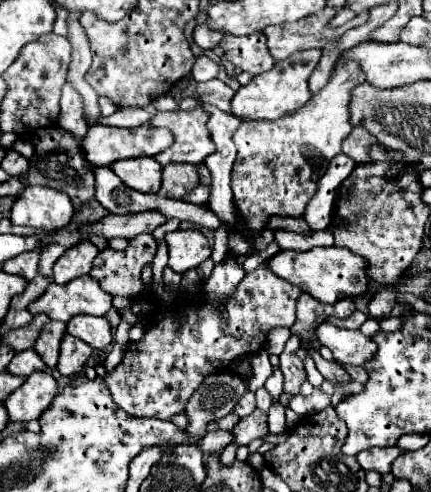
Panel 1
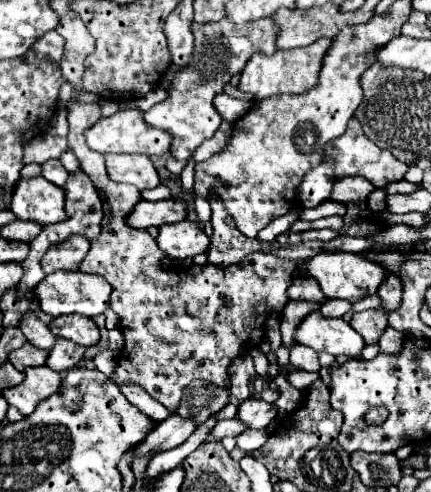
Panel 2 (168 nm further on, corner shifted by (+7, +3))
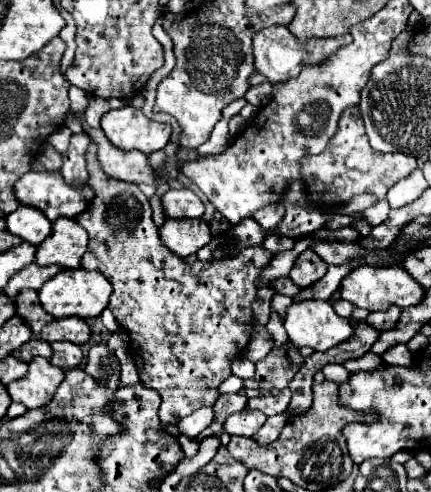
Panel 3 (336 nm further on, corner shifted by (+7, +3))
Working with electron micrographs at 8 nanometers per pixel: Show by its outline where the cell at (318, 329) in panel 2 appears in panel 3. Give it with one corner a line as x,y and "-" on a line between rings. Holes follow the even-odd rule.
304,300
294,302
284,318
284,328
292,346
310,346
312,350
330,350
352,338
352,324
334,312
330,302

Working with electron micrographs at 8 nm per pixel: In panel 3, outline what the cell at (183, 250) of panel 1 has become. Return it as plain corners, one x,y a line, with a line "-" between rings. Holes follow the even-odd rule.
184,218
184,220
166,220
164,226
160,228
160,240
170,252
184,258
196,254
202,246
206,246
212,240
212,236
204,220

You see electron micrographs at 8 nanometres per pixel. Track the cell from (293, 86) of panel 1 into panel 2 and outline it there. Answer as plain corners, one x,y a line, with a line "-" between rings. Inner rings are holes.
320,38
314,44
304,46
304,48
276,50
272,56
256,52
248,60
246,68
242,70
242,78
240,78
238,88
242,92
254,94
256,100
262,100
262,98
272,96
272,94
302,94
316,84
320,68
322,68
322,60
324,60
328,48
332,46
332,42
334,42
332,38

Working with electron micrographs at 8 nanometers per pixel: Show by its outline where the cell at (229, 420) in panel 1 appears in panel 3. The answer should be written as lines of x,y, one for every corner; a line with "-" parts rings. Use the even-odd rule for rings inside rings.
222,394
220,400
214,404
214,410
216,410
216,418
220,416
230,416
234,412
240,412
244,406
246,406
246,396
240,396
240,394

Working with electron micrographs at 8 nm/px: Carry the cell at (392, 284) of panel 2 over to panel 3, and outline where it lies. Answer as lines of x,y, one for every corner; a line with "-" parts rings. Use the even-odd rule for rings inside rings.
388,308
384,312
370,312
366,322
384,332
384,330
392,330
396,326
396,322
400,320
400,314
402,314
400,308

